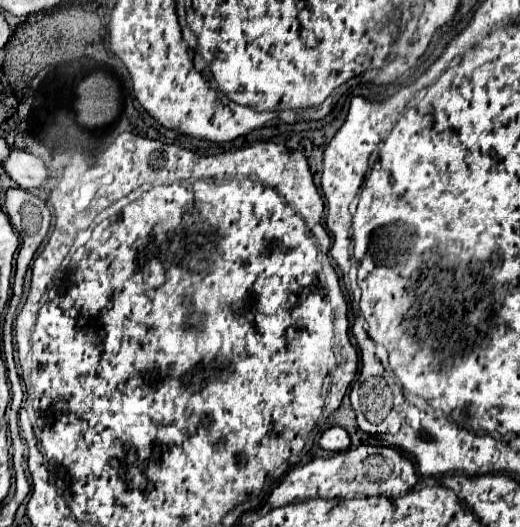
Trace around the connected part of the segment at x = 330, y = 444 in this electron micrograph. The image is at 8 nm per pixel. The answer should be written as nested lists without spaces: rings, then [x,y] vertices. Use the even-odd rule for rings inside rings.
[[[330,427],[320,437],[320,447],[326,451],[346,451],[350,447],[350,435],[342,427]]]

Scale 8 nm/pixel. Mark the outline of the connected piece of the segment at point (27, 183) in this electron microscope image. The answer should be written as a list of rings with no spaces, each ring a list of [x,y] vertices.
[[[12,151],[10,157],[2,163],[6,173],[22,187],[22,189],[36,189],[48,179],[48,167],[42,157],[36,157],[26,151]]]

